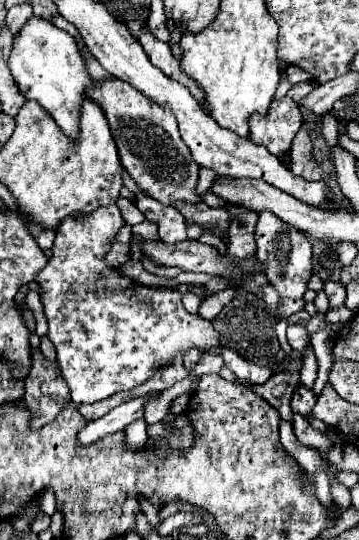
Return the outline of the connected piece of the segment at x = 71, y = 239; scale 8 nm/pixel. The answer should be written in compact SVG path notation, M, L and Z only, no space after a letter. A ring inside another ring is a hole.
M107 205L95 211L91 219L67 219L63 227L59 227L55 235L55 243L51 247L53 255L47 261L47 265L39 271L35 277L35 283L41 287L41 303L43 311L49 323L49 339L57 349L57 363L61 367L63 379L69 385L71 401L75 405L81 403L95 403L103 401L115 393L131 391L133 387L145 383L155 375L157 369L163 369L173 363L177 355L185 355L191 349L209 351L217 347L223 355L225 367L231 369L239 379L249 383L265 383L271 379L271 369L255 365L241 355L237 355L233 349L223 345L219 341L219 333L213 329L211 321L201 319L199 315L191 315L185 311L181 293L169 291L169 289L155 289L141 285L133 279L121 277L121 273L111 267L105 261L105 255L109 253L115 233L121 229L123 217L117 205Z

